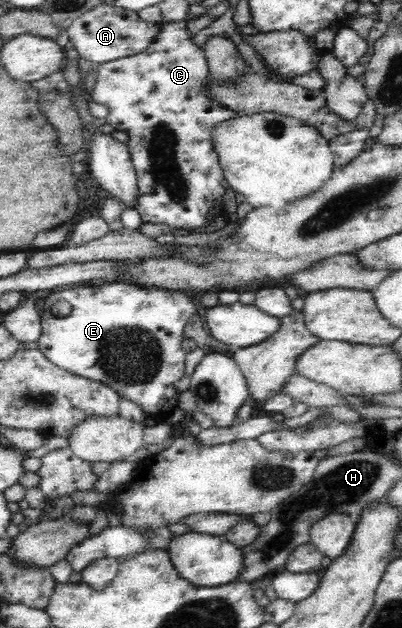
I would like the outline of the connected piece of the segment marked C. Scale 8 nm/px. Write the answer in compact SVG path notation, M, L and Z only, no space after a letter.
M188 20L167 23L157 42L145 52L99 65L99 82L92 100L109 105L108 129L123 130L130 138L126 145L135 171L135 196L130 206L139 211L145 223L195 231L225 212L221 198L228 186L221 175L217 155L211 151L209 126L233 116L234 110L200 92L202 81L209 73L208 62L203 50L188 37L187 24Z

